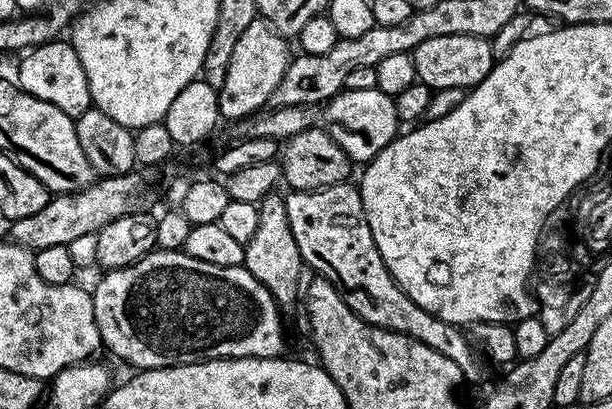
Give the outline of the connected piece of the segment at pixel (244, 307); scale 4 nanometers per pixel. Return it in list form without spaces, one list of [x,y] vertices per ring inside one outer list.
[[[153,249],[145,257],[141,257],[131,267],[122,267],[106,272],[96,287],[93,287],[93,309],[99,337],[104,348],[108,347],[119,359],[132,363],[135,369],[152,371],[158,367],[180,367],[186,363],[204,363],[206,359],[278,359],[283,351],[283,319],[281,308],[275,298],[249,273],[246,267],[222,267],[209,265],[205,261],[197,261],[197,257],[189,257],[184,251],[160,251]]]

